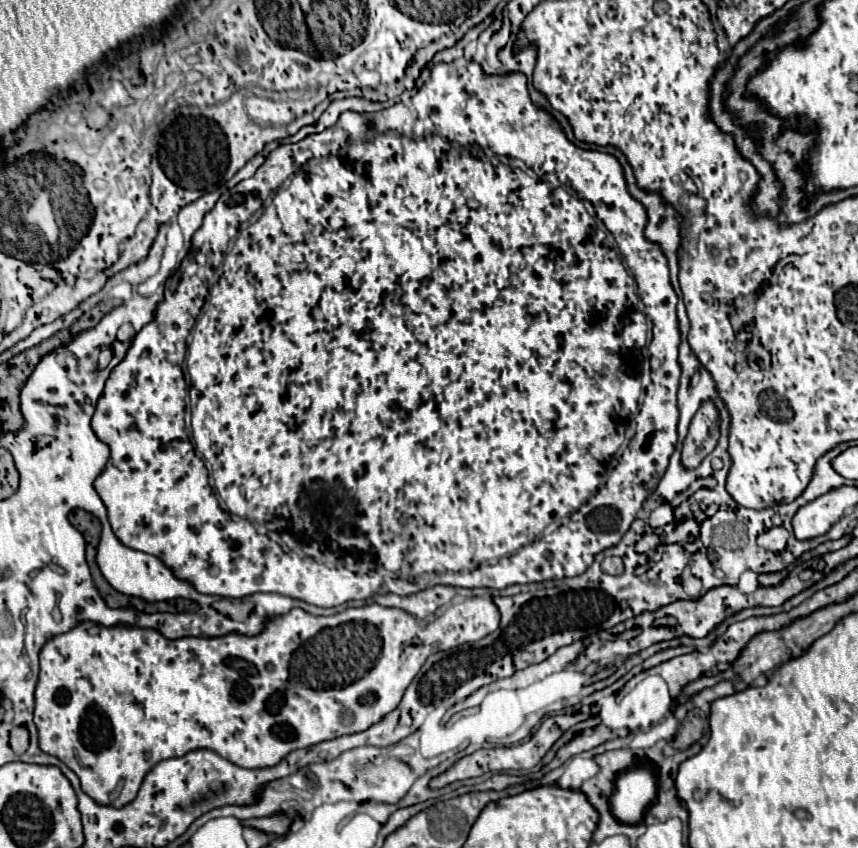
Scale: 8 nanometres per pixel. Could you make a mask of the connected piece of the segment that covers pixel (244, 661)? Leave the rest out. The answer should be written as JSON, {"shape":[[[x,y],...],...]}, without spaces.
{"shape":[[[468,597],[456,603],[450,603],[444,613],[430,621],[418,621],[414,615],[396,609],[396,607],[382,607],[378,603],[370,603],[364,607],[348,607],[342,613],[330,615],[330,617],[316,617],[302,609],[292,609],[280,617],[270,617],[264,625],[264,631],[258,635],[240,635],[240,633],[228,633],[222,637],[180,637],[180,639],[166,639],[156,629],[142,629],[132,625],[114,625],[104,627],[92,621],[82,621],[74,629],[62,635],[54,635],[46,641],[46,645],[40,651],[40,675],[34,691],[34,723],[38,729],[40,749],[44,753],[50,753],[58,757],[62,763],[66,763],[80,779],[80,787],[84,793],[88,793],[94,801],[102,805],[112,807],[124,807],[128,801],[132,801],[140,789],[140,783],[144,775],[162,759],[170,757],[182,757],[188,751],[194,749],[212,749],[220,757],[246,767],[246,769],[260,769],[260,767],[272,767],[280,763],[290,751],[316,745],[320,741],[346,735],[346,733],[358,733],[380,721],[386,713],[396,709],[400,703],[406,687],[414,679],[414,675],[420,671],[424,661],[430,655],[439,651],[462,646],[462,643],[478,641],[492,631],[498,629],[500,623],[500,611],[494,605],[494,601],[484,597]]]}

